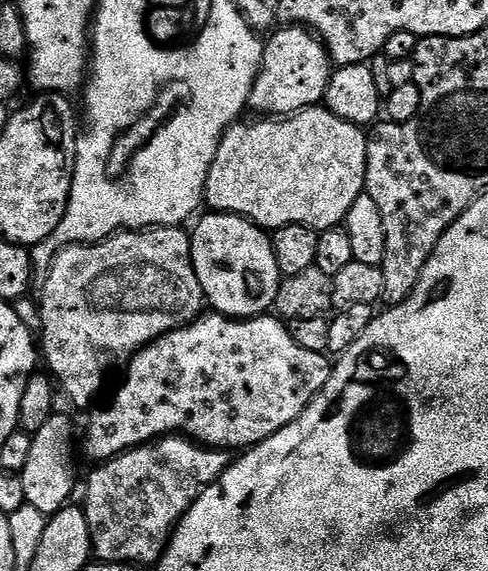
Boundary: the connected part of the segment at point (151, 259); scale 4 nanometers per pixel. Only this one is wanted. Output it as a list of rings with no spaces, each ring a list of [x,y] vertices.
[[[176,225],[122,231],[94,245],[69,245],[53,257],[53,266],[43,285],[39,349],[44,364],[45,361],[49,364],[48,372],[55,378],[60,392],[85,410],[94,404],[92,401],[100,395],[105,380],[116,369],[124,370],[145,345],[197,320],[207,305],[191,259],[190,234]]]

